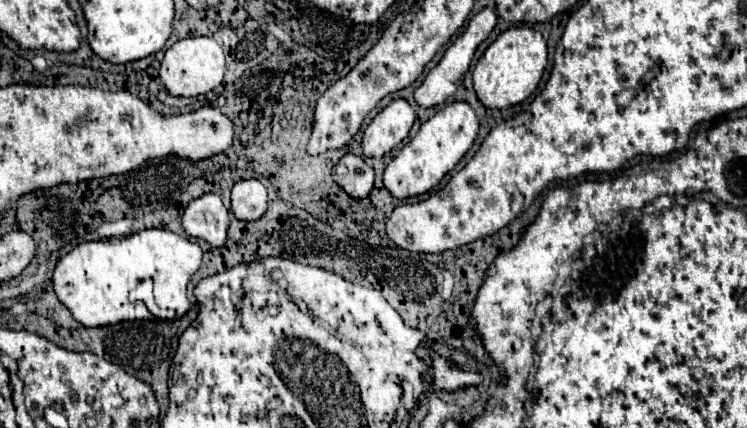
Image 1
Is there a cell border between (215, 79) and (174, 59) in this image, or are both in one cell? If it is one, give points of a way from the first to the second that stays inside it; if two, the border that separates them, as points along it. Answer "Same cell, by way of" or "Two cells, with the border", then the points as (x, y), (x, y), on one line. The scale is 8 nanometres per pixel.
Same cell, by way of (194, 68)

